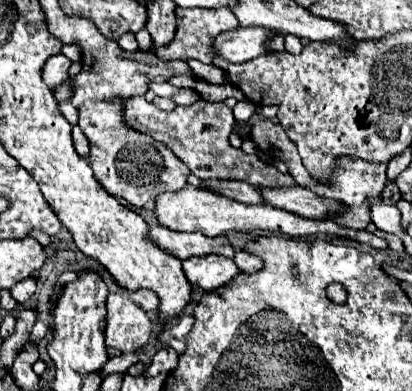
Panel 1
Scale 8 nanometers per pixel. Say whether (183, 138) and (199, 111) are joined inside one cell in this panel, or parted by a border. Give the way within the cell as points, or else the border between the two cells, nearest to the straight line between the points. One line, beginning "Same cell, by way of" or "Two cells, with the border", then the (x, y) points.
Same cell, by way of (194, 127)

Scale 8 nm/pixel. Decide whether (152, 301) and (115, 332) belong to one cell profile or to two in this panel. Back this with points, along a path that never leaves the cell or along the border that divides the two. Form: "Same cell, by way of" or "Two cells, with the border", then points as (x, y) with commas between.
Two cells, with the border (123, 292), (124, 294), (127, 294), (136, 304), (139, 304), (148, 313)

